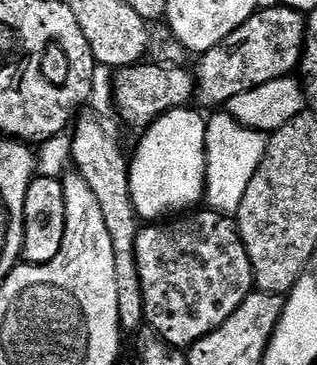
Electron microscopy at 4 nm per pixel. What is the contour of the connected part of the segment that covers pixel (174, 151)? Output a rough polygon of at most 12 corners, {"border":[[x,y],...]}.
{"border":[[165,112],[130,155],[140,219],[194,211],[207,189],[207,118]]}

